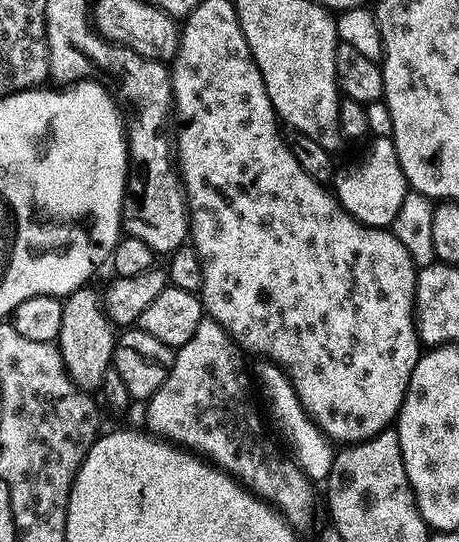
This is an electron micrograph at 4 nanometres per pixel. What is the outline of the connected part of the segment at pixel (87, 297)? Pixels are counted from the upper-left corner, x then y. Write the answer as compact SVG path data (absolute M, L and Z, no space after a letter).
M92 288L78 289L63 299L61 332L58 337L60 355L64 357L68 373L81 387L100 388L109 377L117 337L101 295L96 295Z

